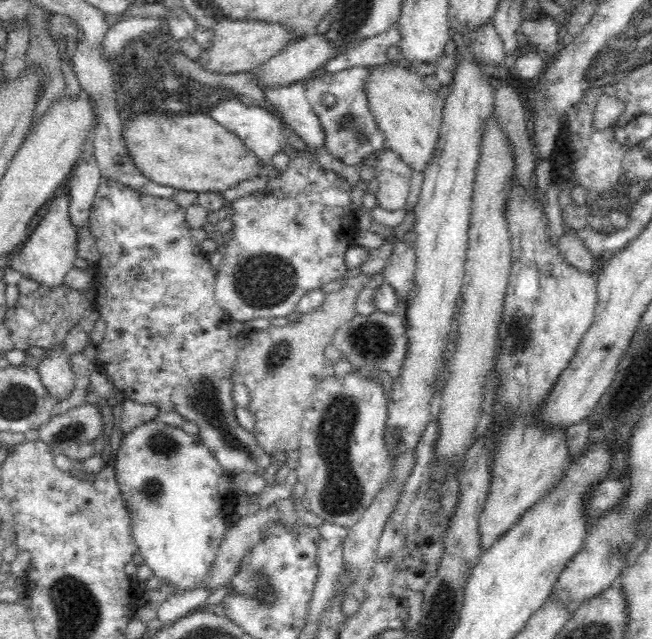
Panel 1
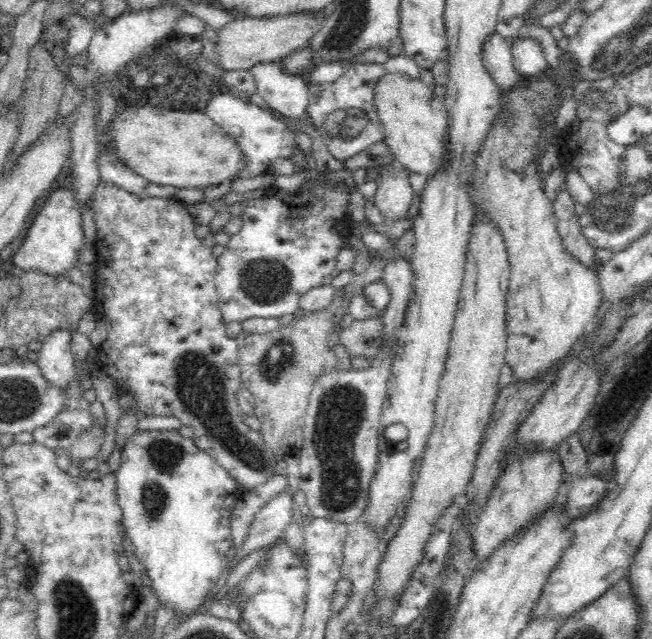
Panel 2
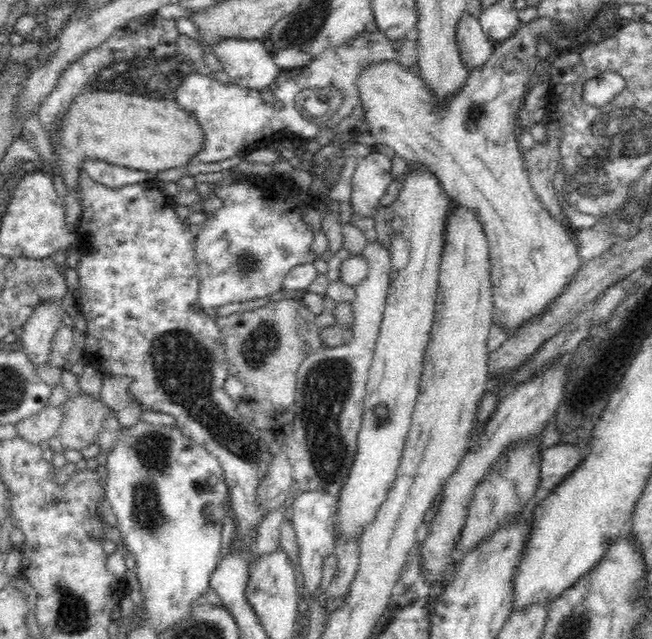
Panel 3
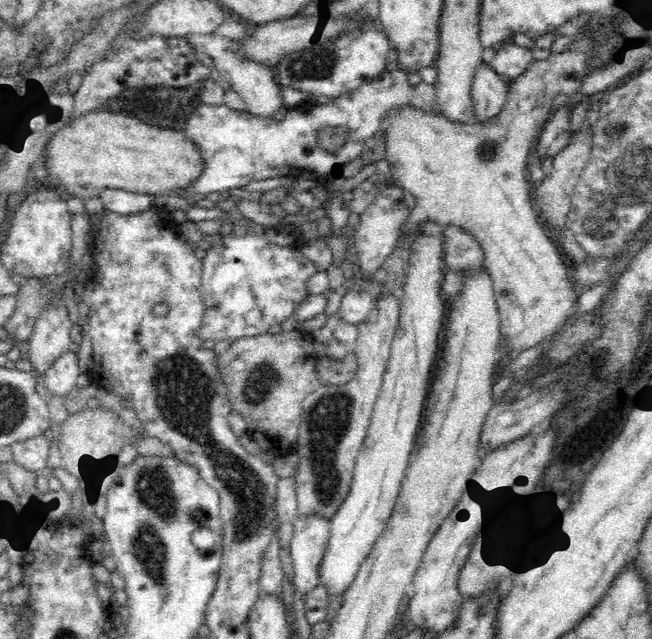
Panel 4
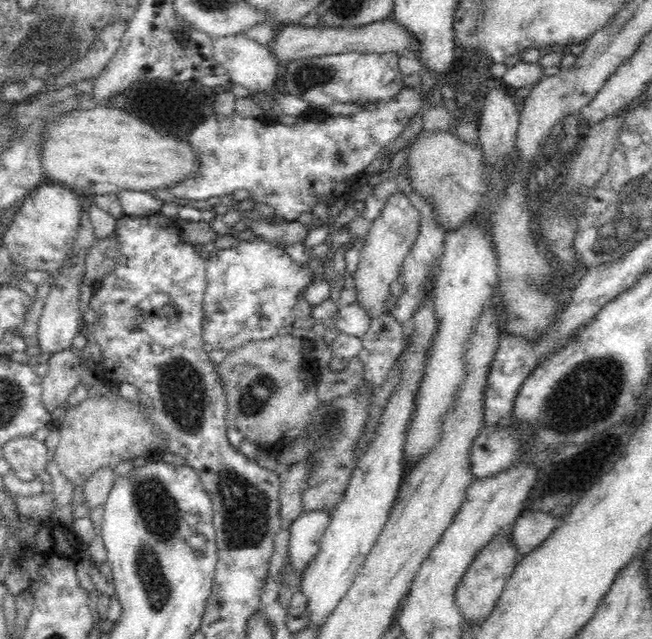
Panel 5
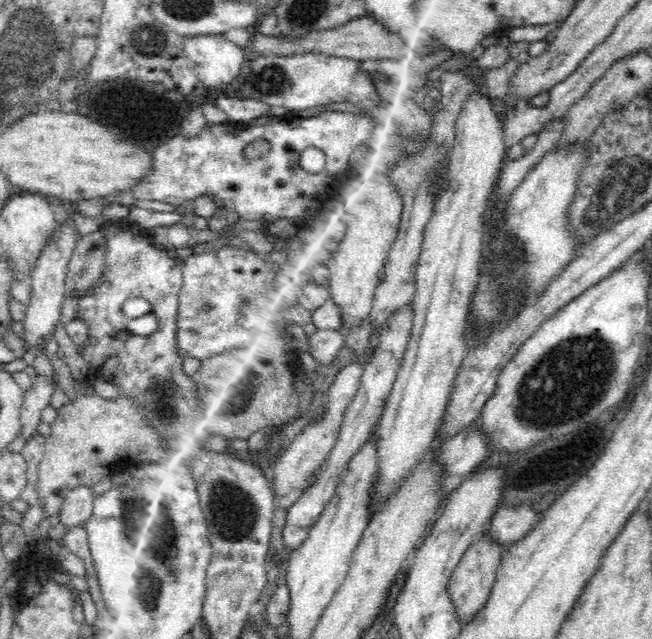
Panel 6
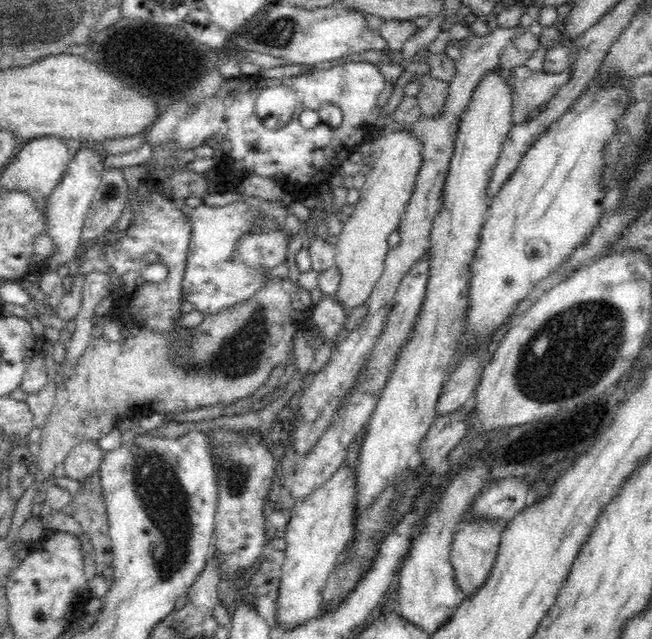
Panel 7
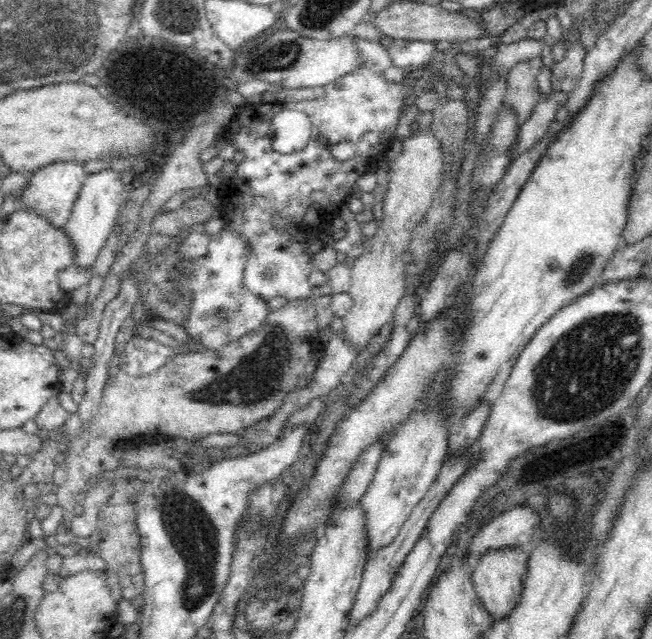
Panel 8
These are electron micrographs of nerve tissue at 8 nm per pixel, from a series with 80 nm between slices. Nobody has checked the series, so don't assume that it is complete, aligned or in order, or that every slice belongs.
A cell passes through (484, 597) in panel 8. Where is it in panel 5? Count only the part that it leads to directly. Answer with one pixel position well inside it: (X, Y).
(476, 597)

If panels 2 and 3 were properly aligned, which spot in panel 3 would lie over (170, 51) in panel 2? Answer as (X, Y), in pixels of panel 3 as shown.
(140, 38)

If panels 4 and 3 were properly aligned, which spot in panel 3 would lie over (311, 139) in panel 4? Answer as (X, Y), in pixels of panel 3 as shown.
(297, 106)

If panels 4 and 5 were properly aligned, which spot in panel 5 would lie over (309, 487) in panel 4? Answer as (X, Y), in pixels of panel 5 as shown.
(306, 495)

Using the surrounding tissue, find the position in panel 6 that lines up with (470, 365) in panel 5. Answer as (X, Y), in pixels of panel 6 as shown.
(454, 354)

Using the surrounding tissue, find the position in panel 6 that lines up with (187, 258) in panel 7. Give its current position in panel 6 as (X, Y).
(173, 307)

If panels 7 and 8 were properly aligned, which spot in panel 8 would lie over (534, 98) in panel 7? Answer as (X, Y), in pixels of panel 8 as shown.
(546, 115)

